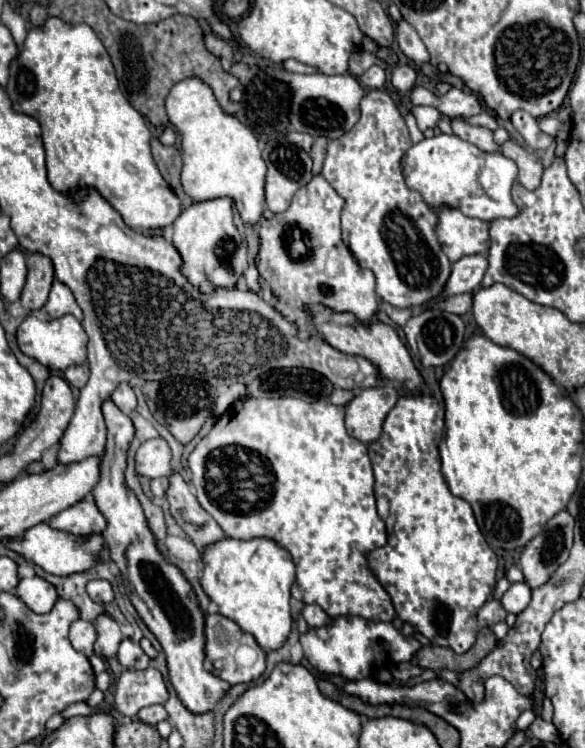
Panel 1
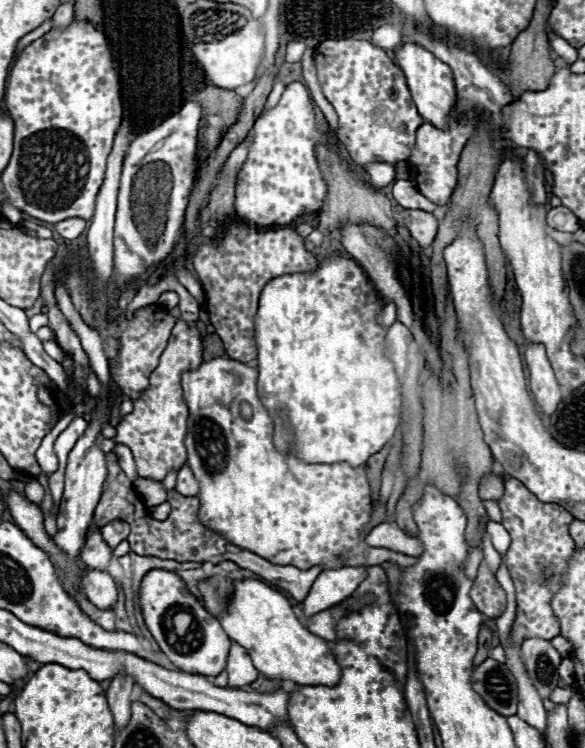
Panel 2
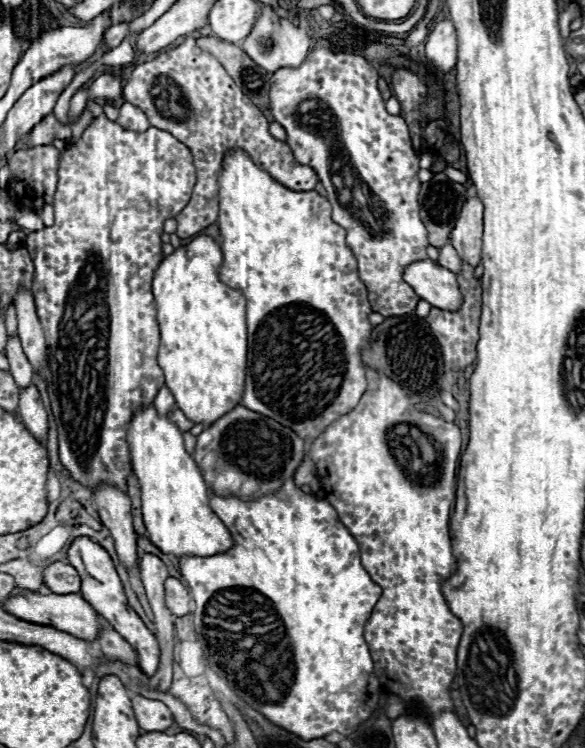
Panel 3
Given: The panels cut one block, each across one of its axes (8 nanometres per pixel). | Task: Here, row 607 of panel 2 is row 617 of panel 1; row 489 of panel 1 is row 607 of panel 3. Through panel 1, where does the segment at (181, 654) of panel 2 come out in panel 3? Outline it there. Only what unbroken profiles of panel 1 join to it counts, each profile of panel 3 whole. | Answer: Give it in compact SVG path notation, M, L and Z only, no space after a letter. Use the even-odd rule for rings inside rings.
M78 536L68 552L66 552L68 562L78 570L80 578L82 578L82 596L96 608L96 612L106 618L110 622L110 626L136 650L138 654L138 666L146 676L152 676L158 670L158 658L160 658L160 648L158 648L158 640L156 636L144 626L144 622L140 620L140 616L128 606L126 596L124 596L124 588L122 582L116 574L116 568L110 560L110 554L96 542L92 542L86 536Z

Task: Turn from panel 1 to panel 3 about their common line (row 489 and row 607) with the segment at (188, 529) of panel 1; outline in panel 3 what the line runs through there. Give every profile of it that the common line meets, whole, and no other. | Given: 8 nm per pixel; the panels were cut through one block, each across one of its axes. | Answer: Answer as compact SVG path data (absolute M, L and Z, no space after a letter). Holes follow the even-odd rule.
M170 576L170 578L166 580L166 606L170 608L170 612L172 612L174 616L184 616L184 614L188 614L190 608L192 608L192 600L190 600L188 590L186 590L184 584L182 584L178 578L174 578L174 576Z

